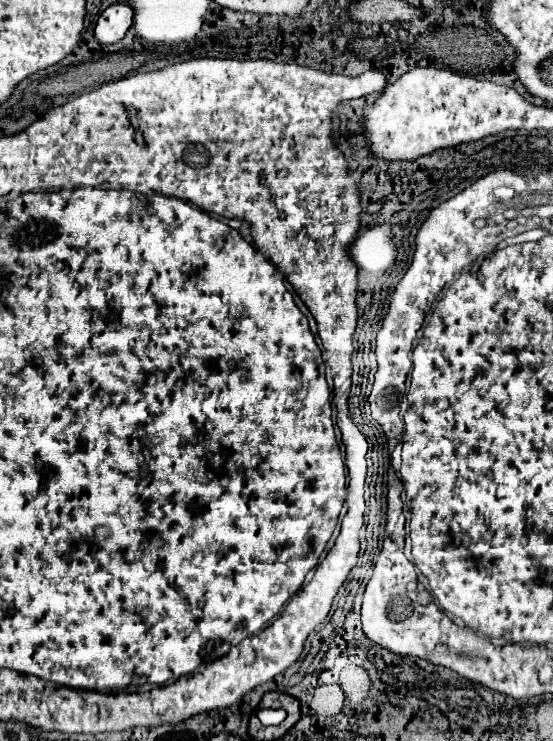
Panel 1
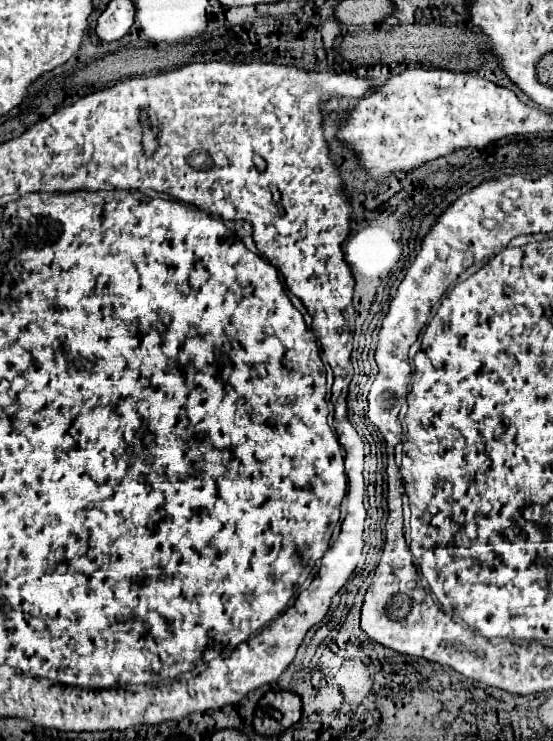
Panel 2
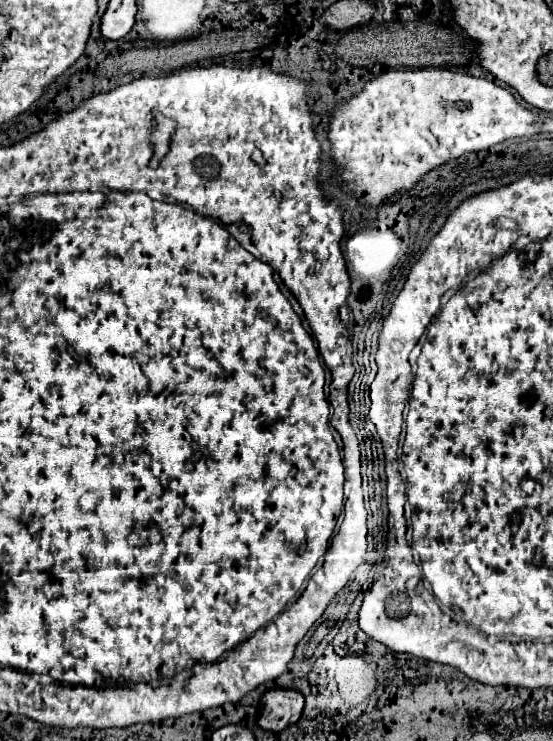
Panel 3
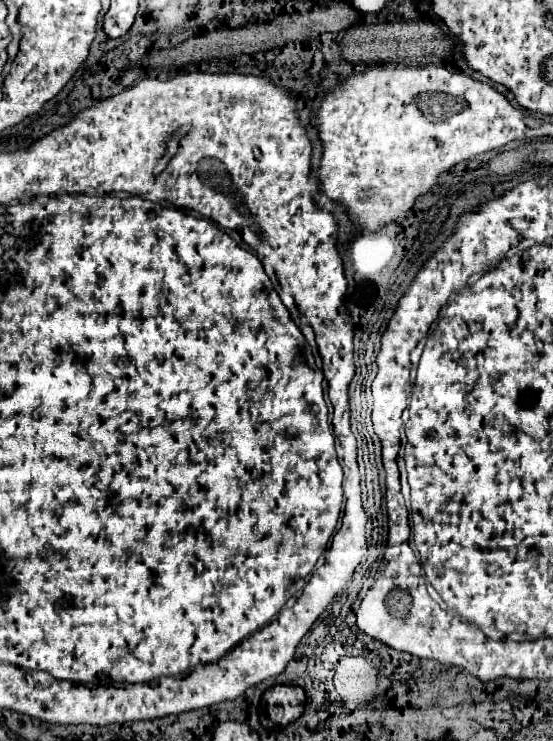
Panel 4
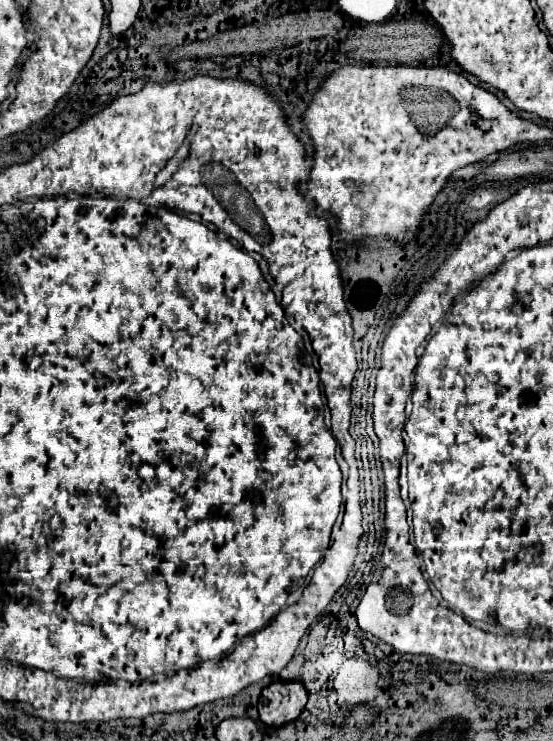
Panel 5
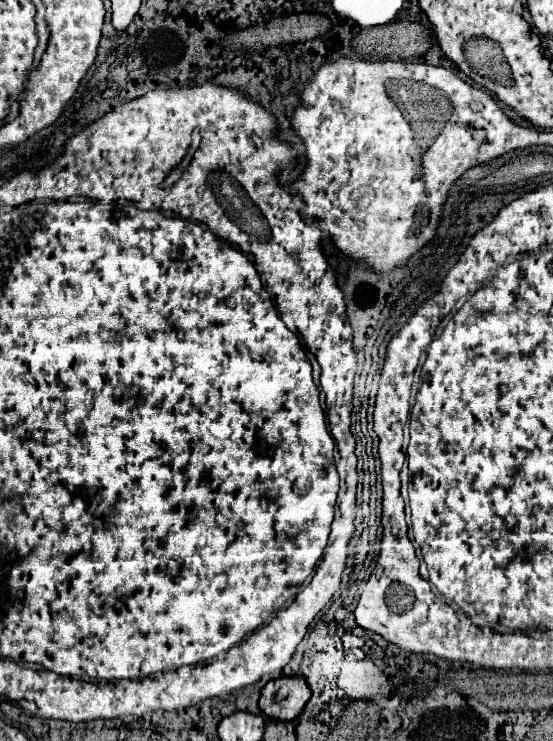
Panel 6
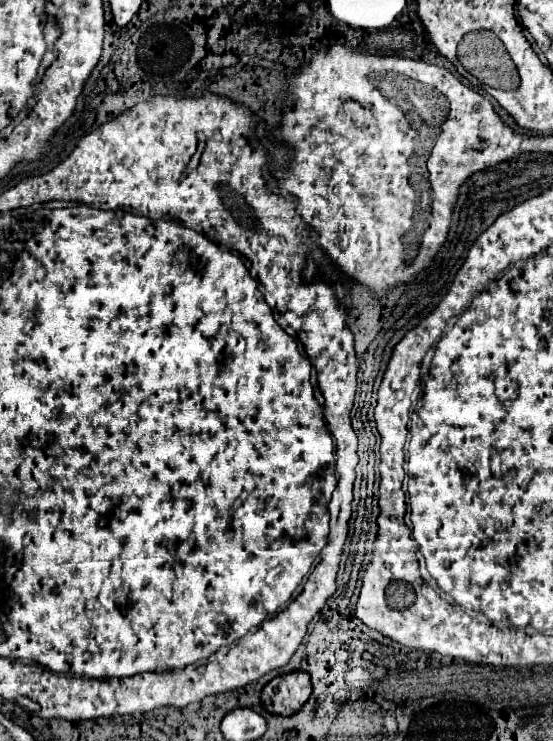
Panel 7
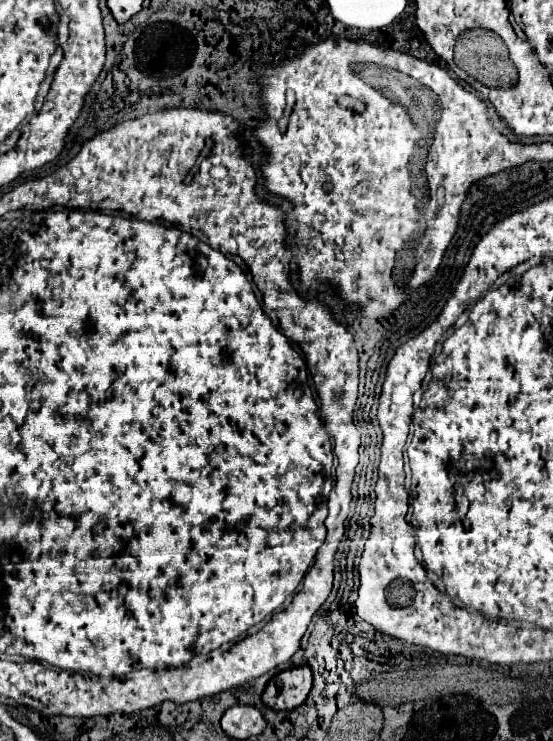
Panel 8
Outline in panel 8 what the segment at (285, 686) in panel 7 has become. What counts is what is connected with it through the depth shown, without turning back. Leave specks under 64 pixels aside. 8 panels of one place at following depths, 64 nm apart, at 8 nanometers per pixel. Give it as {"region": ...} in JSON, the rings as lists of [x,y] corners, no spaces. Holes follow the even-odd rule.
{"region":[[[296,666],[278,672],[266,686],[262,700],[272,710],[298,708],[312,688],[310,666]]]}

